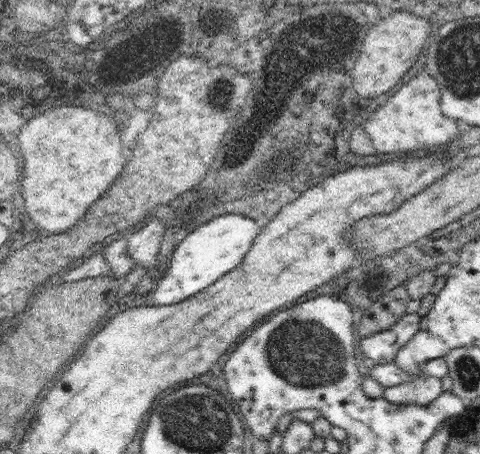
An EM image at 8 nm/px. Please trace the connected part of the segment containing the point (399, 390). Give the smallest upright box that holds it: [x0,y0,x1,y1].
[384,377,442,406]

